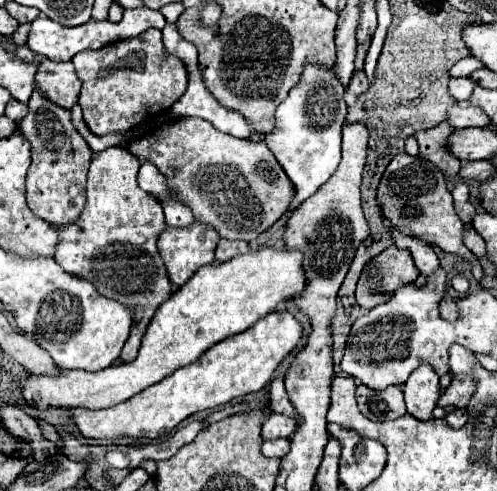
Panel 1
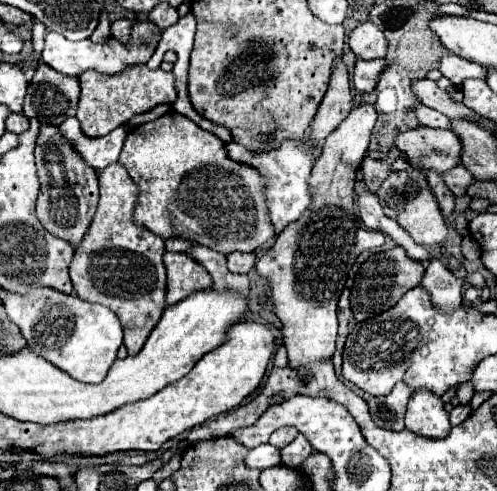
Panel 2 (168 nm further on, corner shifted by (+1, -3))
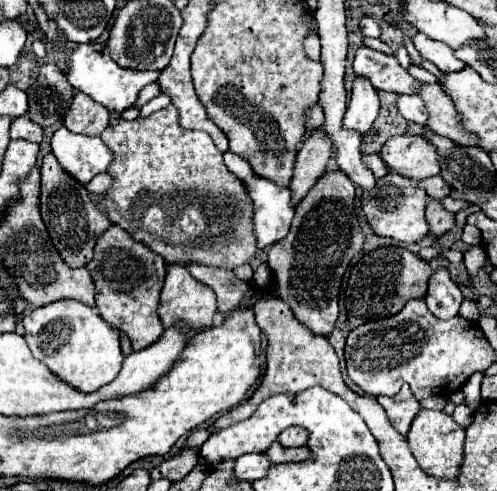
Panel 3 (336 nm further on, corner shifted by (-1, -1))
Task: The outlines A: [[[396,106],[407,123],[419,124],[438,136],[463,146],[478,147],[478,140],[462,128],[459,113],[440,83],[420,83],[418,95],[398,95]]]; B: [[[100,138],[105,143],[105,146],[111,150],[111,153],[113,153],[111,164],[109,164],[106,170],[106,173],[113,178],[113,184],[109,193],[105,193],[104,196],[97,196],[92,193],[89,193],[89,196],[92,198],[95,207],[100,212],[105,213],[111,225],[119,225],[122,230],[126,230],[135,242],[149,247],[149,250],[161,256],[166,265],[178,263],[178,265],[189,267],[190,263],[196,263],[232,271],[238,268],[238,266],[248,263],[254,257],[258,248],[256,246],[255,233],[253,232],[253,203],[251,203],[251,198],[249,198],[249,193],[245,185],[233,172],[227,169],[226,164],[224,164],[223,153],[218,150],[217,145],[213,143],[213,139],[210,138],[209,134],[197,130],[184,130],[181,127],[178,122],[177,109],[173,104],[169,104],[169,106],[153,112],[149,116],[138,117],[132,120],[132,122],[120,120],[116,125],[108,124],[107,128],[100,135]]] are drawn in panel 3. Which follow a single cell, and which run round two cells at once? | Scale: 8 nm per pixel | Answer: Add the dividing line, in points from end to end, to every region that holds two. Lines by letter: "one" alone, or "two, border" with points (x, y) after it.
A: two, border (418, 94), (427, 112), (426, 126)
B: one

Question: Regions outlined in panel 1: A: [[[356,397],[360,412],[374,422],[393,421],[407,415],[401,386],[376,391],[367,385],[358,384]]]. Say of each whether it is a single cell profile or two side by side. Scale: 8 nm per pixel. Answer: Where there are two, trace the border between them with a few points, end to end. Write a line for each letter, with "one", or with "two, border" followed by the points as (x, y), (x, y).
A: one

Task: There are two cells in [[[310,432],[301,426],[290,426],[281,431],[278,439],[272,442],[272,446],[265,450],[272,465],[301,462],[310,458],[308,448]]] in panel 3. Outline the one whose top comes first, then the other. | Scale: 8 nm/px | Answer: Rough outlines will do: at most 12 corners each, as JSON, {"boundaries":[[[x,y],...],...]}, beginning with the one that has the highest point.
{"boundaries":[[[301,426],[281,431],[282,446],[308,446],[310,432]],[[272,442],[265,455],[272,465],[301,462],[311,456],[308,446]]]}

